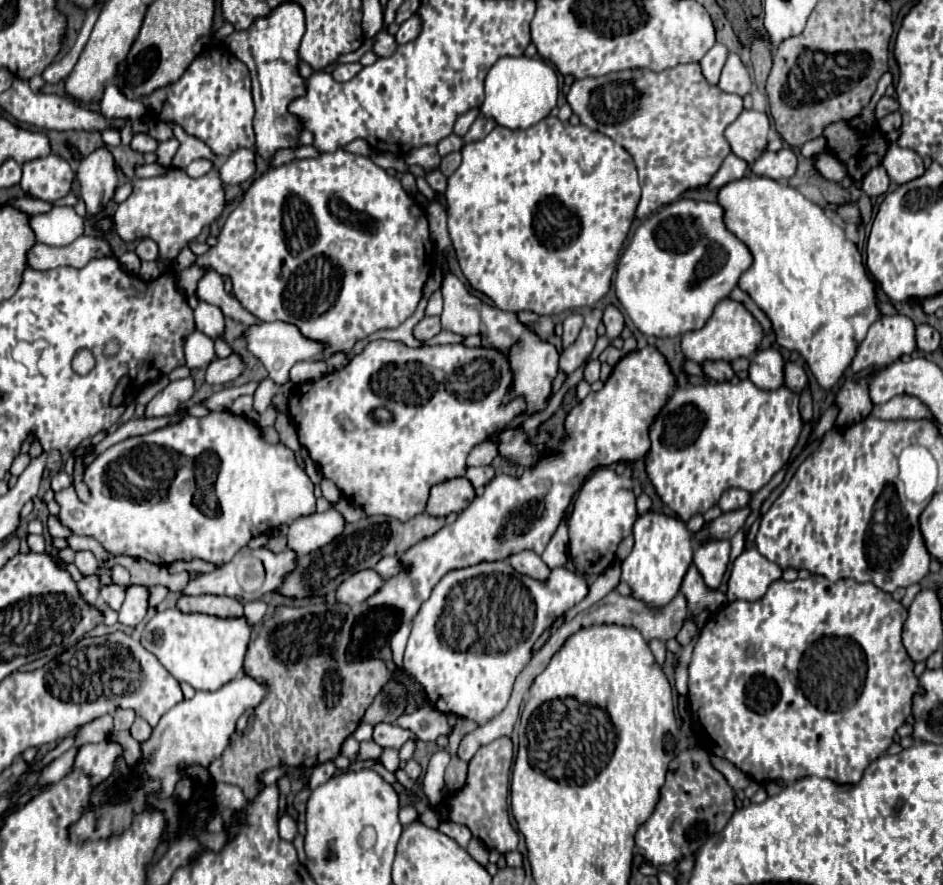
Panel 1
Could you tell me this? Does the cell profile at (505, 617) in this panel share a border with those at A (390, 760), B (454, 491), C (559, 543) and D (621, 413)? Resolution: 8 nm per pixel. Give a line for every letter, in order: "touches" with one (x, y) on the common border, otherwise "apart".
A: apart
B: apart
C: touches (559, 566)
D: touches (430, 595)

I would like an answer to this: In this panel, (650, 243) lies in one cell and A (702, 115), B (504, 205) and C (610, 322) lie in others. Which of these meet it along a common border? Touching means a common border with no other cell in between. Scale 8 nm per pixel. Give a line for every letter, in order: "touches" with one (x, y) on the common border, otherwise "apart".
A: touches (659, 208)
B: touches (617, 263)
C: touches (622, 310)

